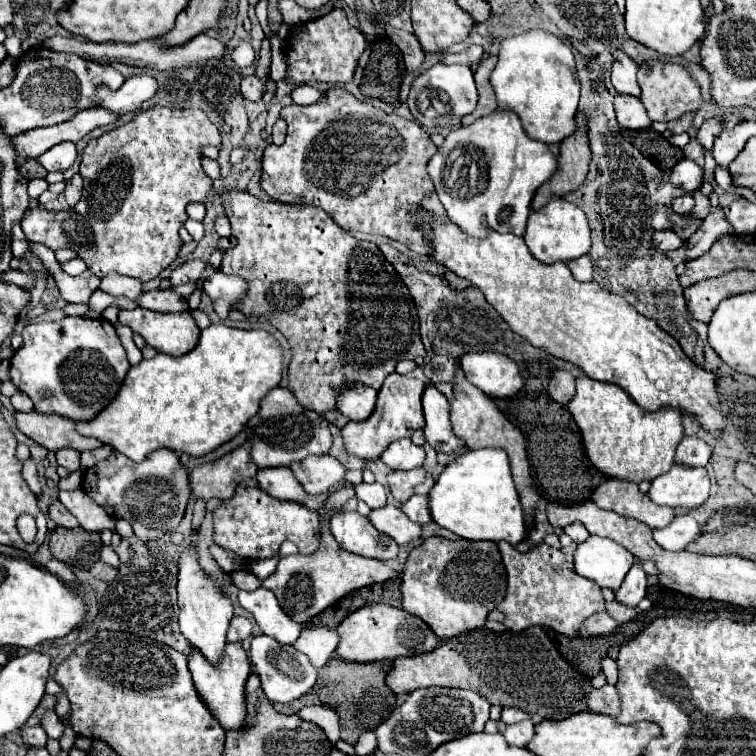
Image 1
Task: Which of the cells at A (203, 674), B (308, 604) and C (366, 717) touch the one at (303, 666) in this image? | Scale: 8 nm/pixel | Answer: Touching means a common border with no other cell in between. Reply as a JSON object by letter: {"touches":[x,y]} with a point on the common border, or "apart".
{"A":{"touches":[250,663]},"B":"apart","C":{"touches":[315,681]}}

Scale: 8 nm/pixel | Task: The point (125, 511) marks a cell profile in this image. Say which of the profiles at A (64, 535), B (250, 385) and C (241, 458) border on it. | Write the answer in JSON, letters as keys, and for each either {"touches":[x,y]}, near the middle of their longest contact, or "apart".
{"A":"apart","B":{"touches":[146,456]},"C":{"touches":[189,485]}}

